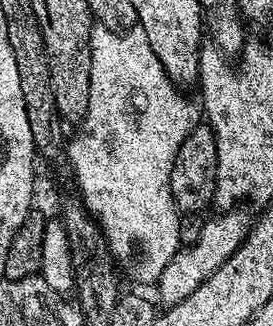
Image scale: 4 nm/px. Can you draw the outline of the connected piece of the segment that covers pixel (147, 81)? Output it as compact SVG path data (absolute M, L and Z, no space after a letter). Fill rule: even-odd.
M103 26L93 27L92 37L90 38L90 106L88 113L85 114L82 123L79 125L76 137L69 139L66 144L68 148L68 160L72 163L71 175L80 181L80 186L87 196L88 205L99 213L101 220L107 225L109 234L114 236L114 242L127 245L129 240L140 240L142 245L142 254L135 261L135 275L140 275L140 280L148 286L155 285L160 279L162 270L166 266L166 262L170 262L170 258L174 258L174 254L179 252L182 245L180 243L180 217L176 204L172 201L172 167L174 166L174 158L178 154L178 150L182 146L182 142L186 142L195 128L201 123L202 108L195 99L187 100L183 96L181 89L173 84L172 79L166 74L166 70L162 66L162 62L158 62L158 58L154 54L154 50L150 46L150 42L146 38L146 34L139 28L130 28L124 31L115 28L105 28Z

